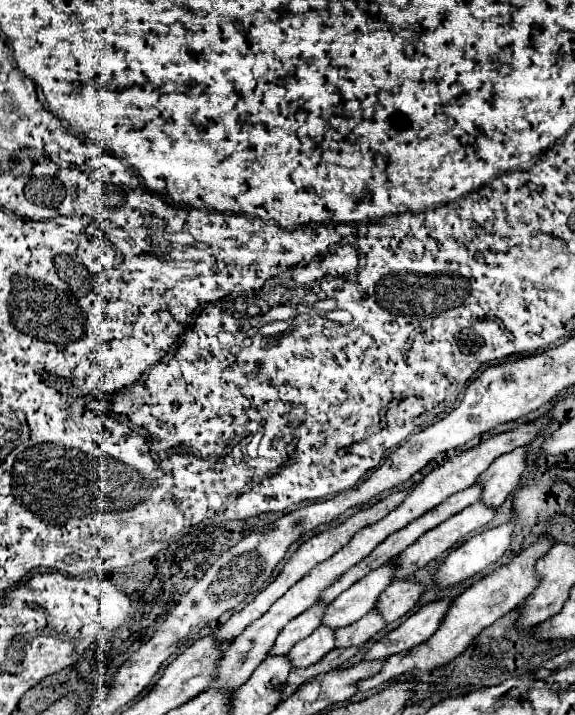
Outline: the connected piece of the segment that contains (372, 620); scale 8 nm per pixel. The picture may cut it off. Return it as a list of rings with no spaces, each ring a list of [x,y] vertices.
[[[373,609],[365,617],[361,617],[359,621],[355,621],[347,627],[341,627],[337,631],[337,647],[361,645],[361,643],[369,641],[373,635],[377,635],[383,627],[385,627],[385,619],[383,619],[381,611]]]

